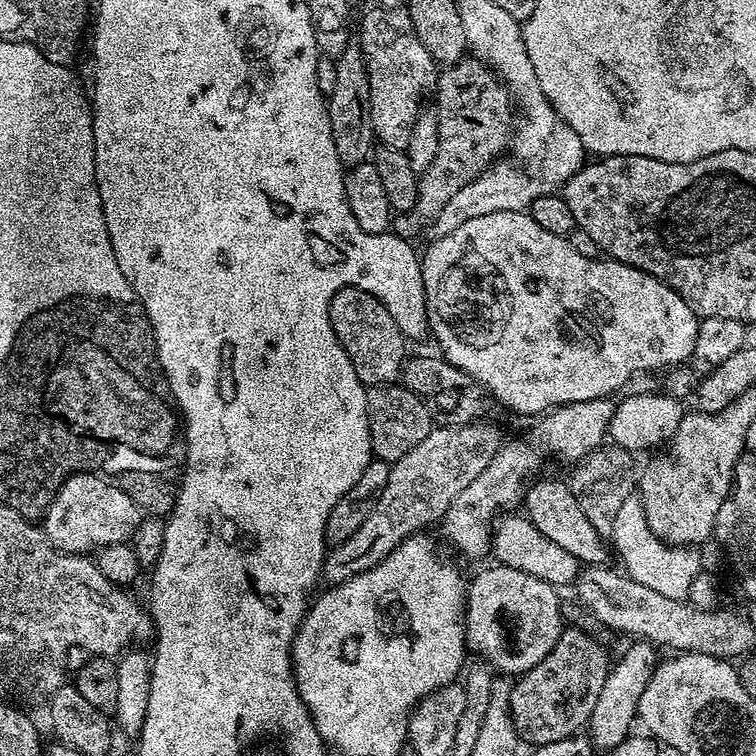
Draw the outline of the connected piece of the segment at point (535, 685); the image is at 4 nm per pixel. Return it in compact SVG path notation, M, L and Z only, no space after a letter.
M565 627L558 646L512 685L508 705L517 737L537 746L577 735L594 714L609 671L608 652L594 637L587 636L580 628Z

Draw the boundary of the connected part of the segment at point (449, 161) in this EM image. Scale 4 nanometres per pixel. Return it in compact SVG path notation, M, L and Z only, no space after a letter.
M465 58L449 64L439 73L438 83L434 89L436 96L436 117L438 118L438 155L425 172L419 173L418 198L412 211L397 215L394 220L395 235L413 238L422 229L431 224L442 214L442 206L462 190L476 176L481 176L492 163L505 155L514 131L514 100L509 89L505 88L500 77L482 60Z

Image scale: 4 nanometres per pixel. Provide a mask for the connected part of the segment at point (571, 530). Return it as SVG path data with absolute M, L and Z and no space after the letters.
M537 479L535 482L527 485L522 501L523 507L526 510L526 516L532 521L534 527L545 535L550 542L554 542L557 546L562 546L562 549L566 550L567 553L572 554L581 565L584 566L604 566L609 563L608 552L610 556L610 548L606 543L606 540L599 536L598 531L594 530L591 526L590 521L583 514L582 509L578 506L578 501L574 498L574 494L571 493L569 485L562 479L560 480L540 480Z

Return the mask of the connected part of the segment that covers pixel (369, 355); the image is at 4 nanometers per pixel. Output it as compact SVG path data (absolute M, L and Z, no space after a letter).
M359 286L338 290L328 307L330 326L340 345L346 350L356 371L356 377L368 388L379 384L394 384L401 379L406 351L404 332L392 317L393 309L371 292Z

